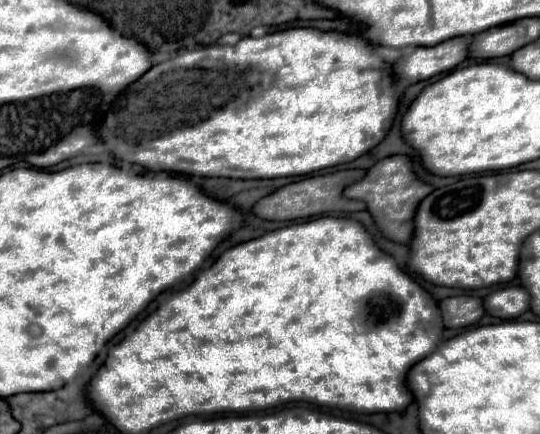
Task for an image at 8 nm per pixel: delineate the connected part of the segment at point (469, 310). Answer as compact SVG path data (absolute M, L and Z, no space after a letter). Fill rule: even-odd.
M458 295L458 297L448 297L438 303L442 311L442 323L444 327L468 327L474 325L482 315L482 299L470 297L470 295Z

